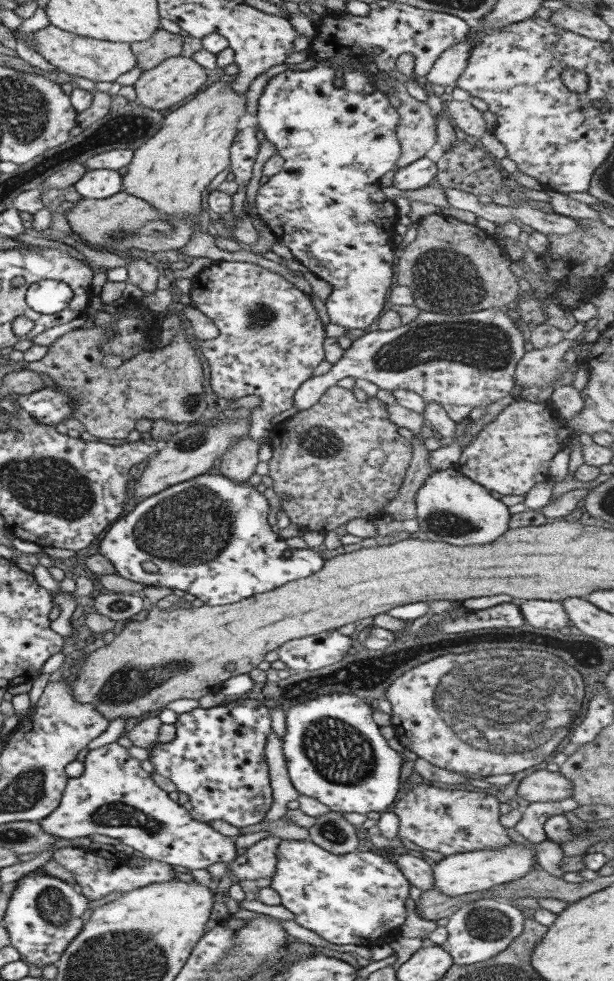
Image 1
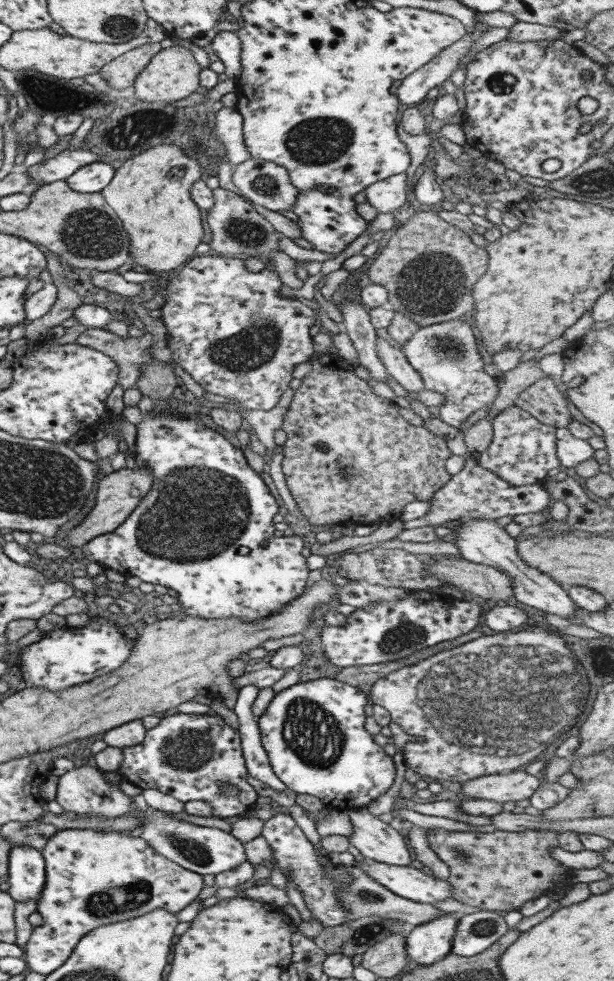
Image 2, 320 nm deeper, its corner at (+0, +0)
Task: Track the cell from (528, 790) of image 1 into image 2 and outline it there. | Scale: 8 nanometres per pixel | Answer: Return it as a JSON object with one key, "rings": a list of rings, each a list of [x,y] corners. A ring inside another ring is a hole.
{"rings":[[[525,771],[508,772],[464,781],[461,790],[470,799],[505,803],[530,798],[540,785],[541,781],[536,776]]]}

